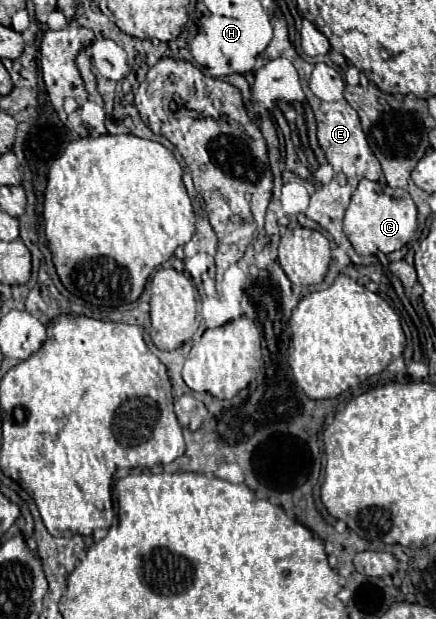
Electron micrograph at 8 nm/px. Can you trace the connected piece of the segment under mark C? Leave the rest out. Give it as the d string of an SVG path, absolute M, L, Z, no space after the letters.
M361 179L345 213L343 231L359 255L393 253L407 245L417 229L417 207L405 189L393 189L387 183Z

